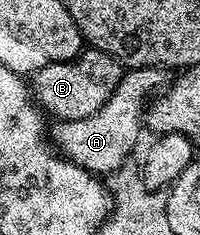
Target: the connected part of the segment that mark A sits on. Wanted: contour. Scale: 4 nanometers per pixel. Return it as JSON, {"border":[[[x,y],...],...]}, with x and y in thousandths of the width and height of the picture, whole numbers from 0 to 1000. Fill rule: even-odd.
{"border":[[[660,285],[615,315],[580,396],[460,498],[400,515],[335,506],[275,519],[245,545],[240,591],[315,677],[355,677],[425,728],[495,753],[555,745],[580,719],[635,706],[650,655],[690,609],[690,570],[720,557],[720,460],[775,396],[835,366],[835,306],[800,285]]]}

